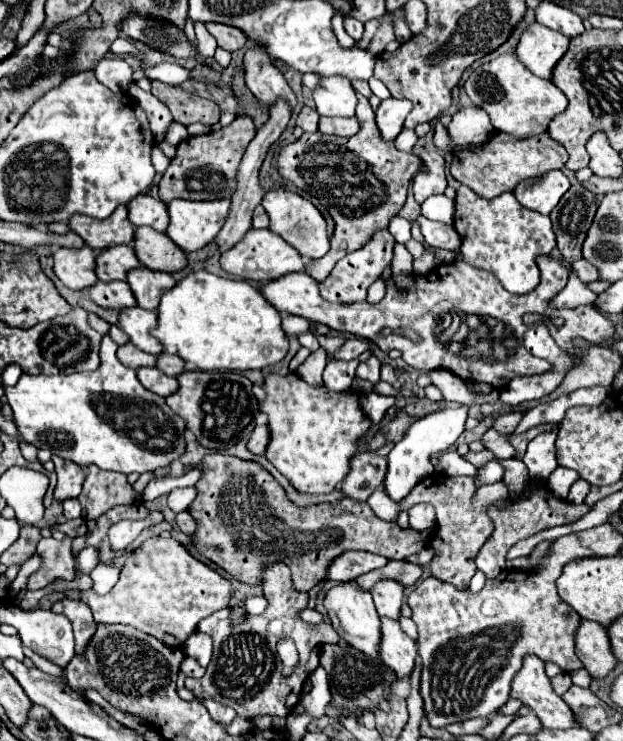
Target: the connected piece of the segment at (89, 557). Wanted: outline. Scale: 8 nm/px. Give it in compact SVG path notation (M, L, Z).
M86 547L78 555L78 567L82 573L90 573L100 561L96 561L96 547Z

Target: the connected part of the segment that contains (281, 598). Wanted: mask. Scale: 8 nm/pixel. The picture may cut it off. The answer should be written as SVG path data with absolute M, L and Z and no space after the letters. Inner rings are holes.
M274 563L264 571L264 595L268 609L262 615L248 615L242 625L230 625L230 611L222 609L198 623L198 631L214 639L214 655L202 679L186 679L190 689L200 701L214 699L232 707L238 715L252 719L258 715L286 717L302 697L302 685L308 675L320 667L320 649L324 643L338 643L338 633L330 623L308 625L300 619L300 611L308 605L308 593L292 587L290 569L284 563ZM290 637L300 653L300 665L290 677L282 679L282 663L276 653L276 641Z

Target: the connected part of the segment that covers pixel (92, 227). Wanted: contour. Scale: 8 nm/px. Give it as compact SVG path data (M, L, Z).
M126 205L116 207L116 211L104 221L74 215L70 219L70 229L78 233L84 239L84 243L94 251L104 251L114 245L130 245L134 241L134 227L128 219Z

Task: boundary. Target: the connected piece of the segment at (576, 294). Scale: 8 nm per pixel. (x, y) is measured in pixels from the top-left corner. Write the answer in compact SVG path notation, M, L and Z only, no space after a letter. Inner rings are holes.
M570 267L568 269L568 283L562 289L562 293L556 295L554 307L578 307L578 305L592 305L596 301L596 293L588 289L586 283L582 283L576 277L576 271Z

